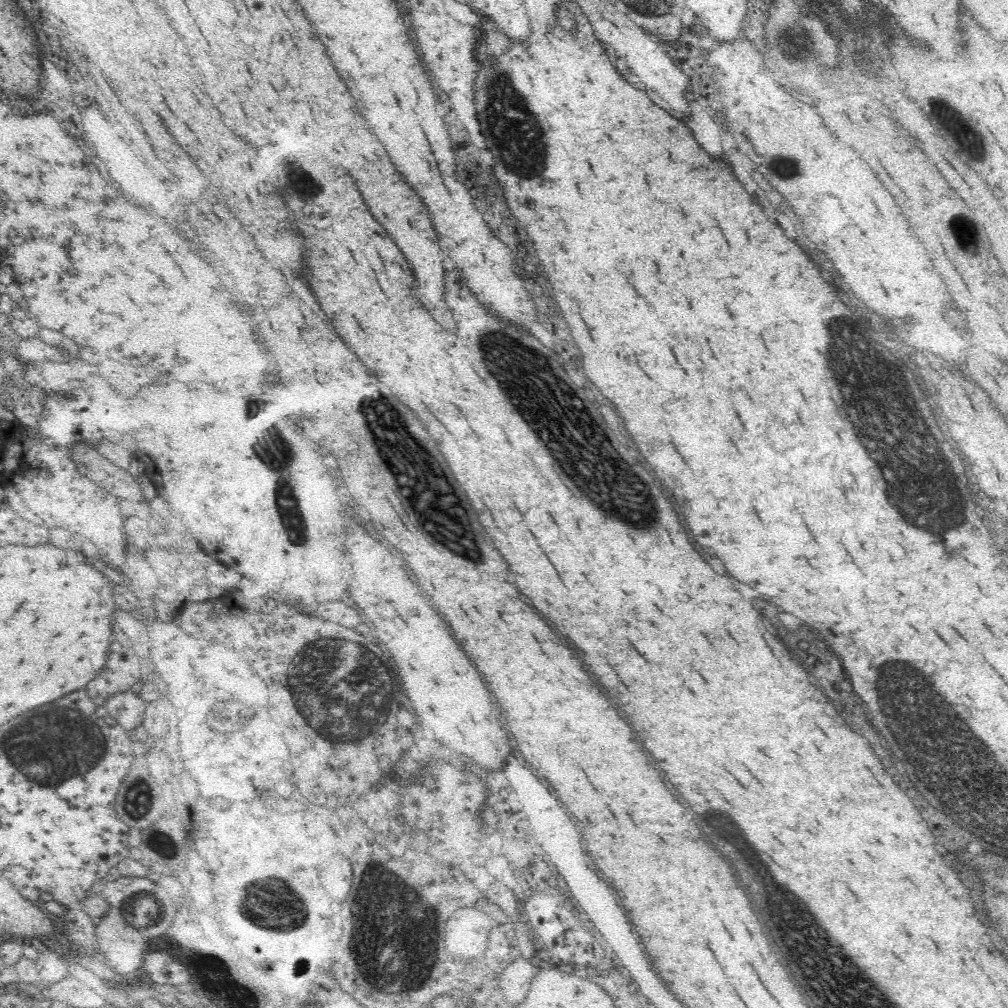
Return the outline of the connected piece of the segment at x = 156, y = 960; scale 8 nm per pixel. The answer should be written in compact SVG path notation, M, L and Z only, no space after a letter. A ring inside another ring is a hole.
M160 951L148 954L144 966L156 984L178 986L178 984L184 984L186 978L190 978L182 960L174 960L168 954L162 954Z

